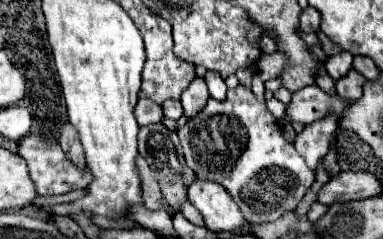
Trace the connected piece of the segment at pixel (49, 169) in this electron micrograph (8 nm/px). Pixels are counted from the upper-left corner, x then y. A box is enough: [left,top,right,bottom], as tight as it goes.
[18,135,92,195]

